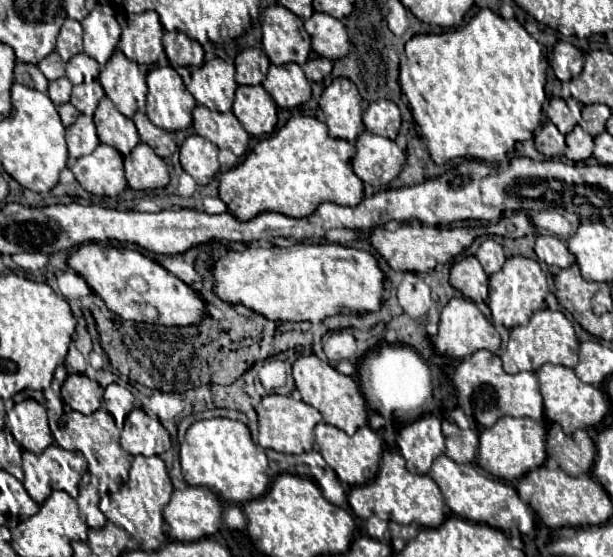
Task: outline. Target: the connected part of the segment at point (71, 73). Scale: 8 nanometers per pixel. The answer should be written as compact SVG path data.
M79 53L67 61L67 79L72 85L79 85L87 79L97 79L99 77L99 63L85 53Z

